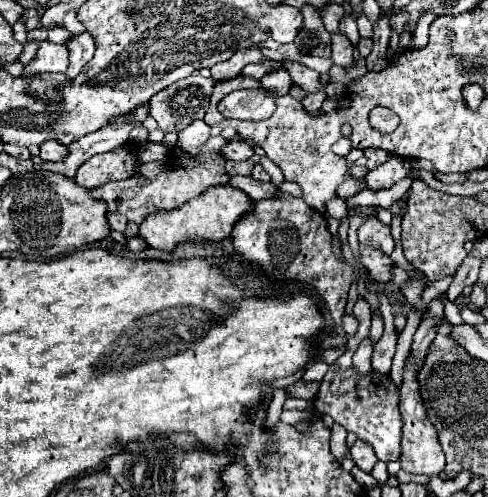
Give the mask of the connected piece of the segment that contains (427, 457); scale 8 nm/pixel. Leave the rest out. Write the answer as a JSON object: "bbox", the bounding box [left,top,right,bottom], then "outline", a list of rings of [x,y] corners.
{"bbox":[400,360,444,476],"outline":[[[422,360],[414,366],[406,366],[404,370],[404,384],[400,388],[400,414],[402,414],[402,454],[400,454],[400,464],[402,470],[410,474],[422,474],[422,476],[438,476],[444,470],[444,452],[438,444],[436,430],[426,418],[426,410],[422,406],[422,398],[418,392],[418,382],[416,382],[416,372],[420,370]]]}

